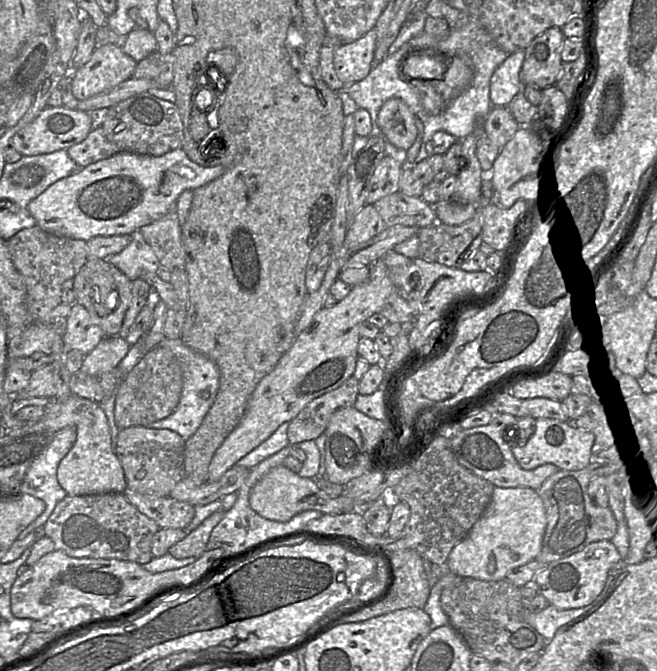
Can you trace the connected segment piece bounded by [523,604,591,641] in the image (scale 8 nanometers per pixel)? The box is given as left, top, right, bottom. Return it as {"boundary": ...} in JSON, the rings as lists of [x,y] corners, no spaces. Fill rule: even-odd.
{"boundary":[[[550,604],[538,613],[525,609],[523,619],[533,626],[546,641],[550,641],[561,626],[583,615],[590,608],[591,606],[587,605],[580,608],[559,609]]]}

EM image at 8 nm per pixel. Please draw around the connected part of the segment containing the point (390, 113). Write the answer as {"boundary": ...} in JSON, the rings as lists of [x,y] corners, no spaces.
{"boundary":[[[390,98],[381,106],[377,123],[384,137],[395,147],[408,150],[418,135],[416,116],[399,98]]]}

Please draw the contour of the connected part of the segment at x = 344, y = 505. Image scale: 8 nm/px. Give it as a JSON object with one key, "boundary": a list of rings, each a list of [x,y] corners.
{"boundary":[[[279,465],[271,468],[253,486],[249,495],[249,504],[257,514],[265,519],[288,522],[295,515],[307,510],[315,510],[323,514],[353,512],[354,501],[343,494],[332,498],[319,489],[311,478],[301,477],[284,465]]]}

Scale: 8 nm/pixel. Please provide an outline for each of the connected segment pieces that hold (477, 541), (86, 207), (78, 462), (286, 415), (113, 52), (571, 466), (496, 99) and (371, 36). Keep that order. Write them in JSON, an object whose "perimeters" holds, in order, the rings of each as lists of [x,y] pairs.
{"perimeters":[[[[495,487],[480,518],[447,559],[450,572],[483,581],[506,578],[508,571],[534,560],[541,551],[547,516],[541,497],[528,487]]],[[[182,148],[172,150],[162,156],[149,156],[149,155],[140,155],[136,153],[119,151],[117,154],[100,161],[97,161],[93,164],[88,165],[85,168],[78,169],[76,172],[71,175],[58,180],[52,184],[46,191],[40,194],[38,197],[33,199],[27,206],[27,209],[31,216],[35,219],[36,224],[43,230],[57,234],[60,236],[65,236],[77,240],[83,240],[85,242],[96,236],[114,236],[114,235],[131,235],[135,231],[138,231],[141,227],[156,221],[167,213],[175,209],[176,202],[180,194],[185,190],[195,190],[213,180],[220,177],[226,168],[223,165],[218,165],[214,167],[202,167],[193,161],[191,161],[185,151]]],[[[91,400],[90,402],[90,405],[84,405],[81,411],[76,415],[77,438],[71,450],[58,465],[57,480],[69,496],[124,493],[127,482],[123,468],[112,444],[106,415],[99,403]]],[[[381,259],[371,263],[368,268],[368,280],[353,286],[349,294],[334,306],[323,307],[319,310],[314,315],[310,325],[297,335],[292,346],[282,355],[275,367],[258,382],[247,402],[243,417],[217,448],[210,461],[208,467],[209,482],[218,480],[238,460],[265,441],[282,423],[295,418],[313,399],[337,389],[353,375],[359,356],[360,324],[373,314],[380,313],[388,305],[388,298],[395,290],[387,268]]],[[[118,43],[98,45],[88,61],[72,72],[72,94],[82,101],[133,77],[137,62]]],[[[538,418],[534,421],[534,431],[526,443],[511,446],[511,451],[520,467],[525,470],[535,469],[546,463],[554,464],[561,470],[579,470],[591,461],[593,442],[594,434],[574,426],[573,422]]],[[[525,50],[510,54],[494,71],[490,79],[490,101],[492,107],[507,107],[522,90],[519,73],[525,57]]],[[[371,29],[351,43],[341,43],[334,50],[334,69],[345,86],[364,79],[374,66],[376,30]]]]}

